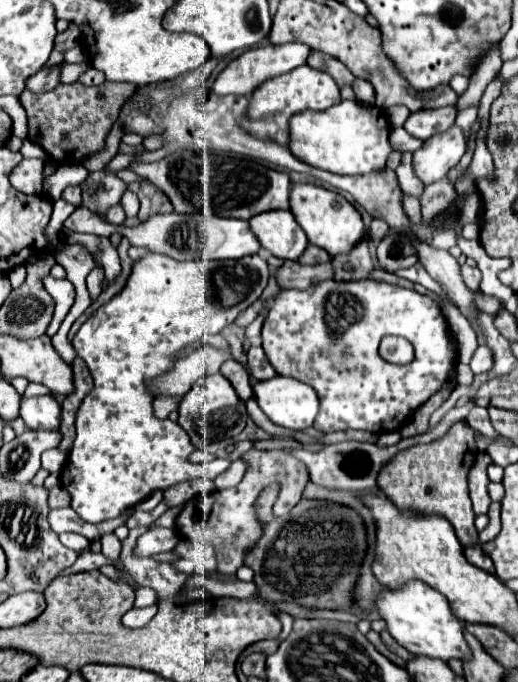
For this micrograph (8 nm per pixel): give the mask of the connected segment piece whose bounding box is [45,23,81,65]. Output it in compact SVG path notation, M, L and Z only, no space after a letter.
M73 23L67 27L67 31L59 33L55 37L55 49L53 49L53 53L51 53L51 57L49 57L49 61L45 65L57 65L57 63L61 63L65 51L69 51L71 47L77 45L79 35L81 35L81 29L77 29L77 25L73 25Z

